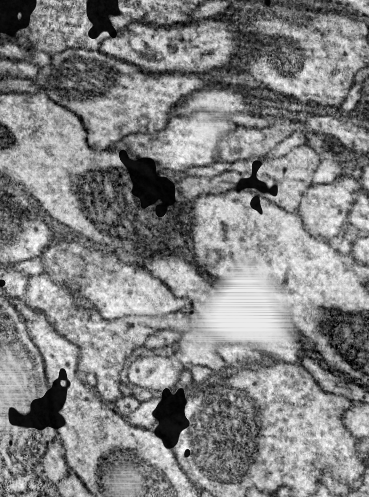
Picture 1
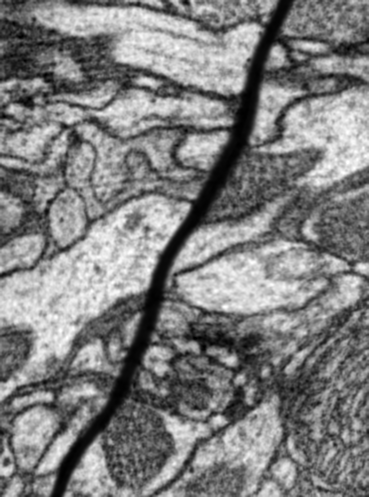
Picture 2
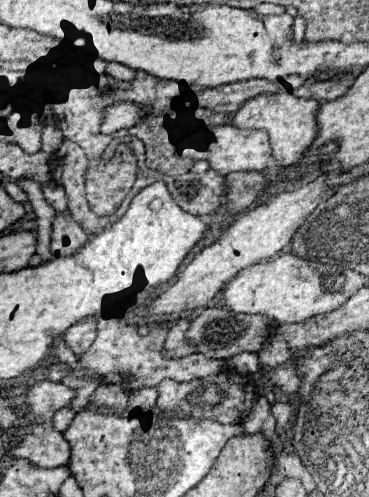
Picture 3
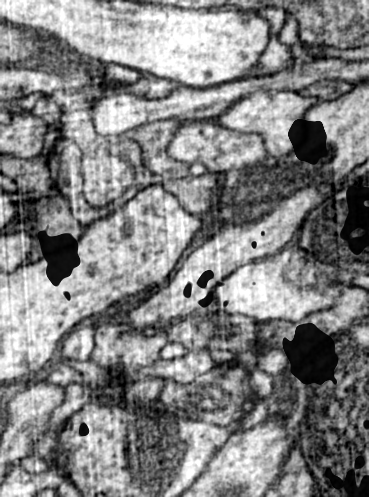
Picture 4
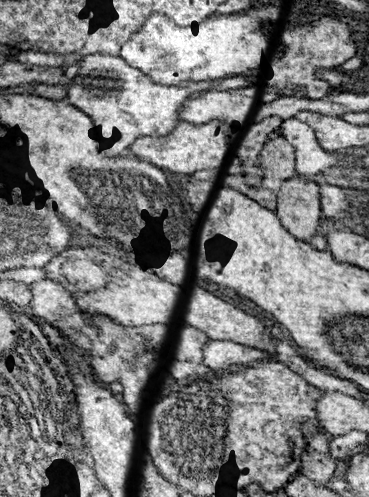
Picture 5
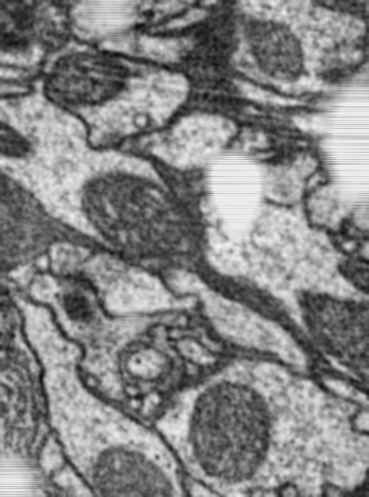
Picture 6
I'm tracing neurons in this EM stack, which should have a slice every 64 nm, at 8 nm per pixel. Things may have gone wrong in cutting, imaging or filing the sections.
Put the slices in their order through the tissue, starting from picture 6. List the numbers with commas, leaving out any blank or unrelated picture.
6, 1, 5, 2, 4, 3

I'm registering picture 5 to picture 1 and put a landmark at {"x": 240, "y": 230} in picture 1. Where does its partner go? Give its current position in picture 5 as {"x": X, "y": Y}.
{"x": 225, "y": 225}

